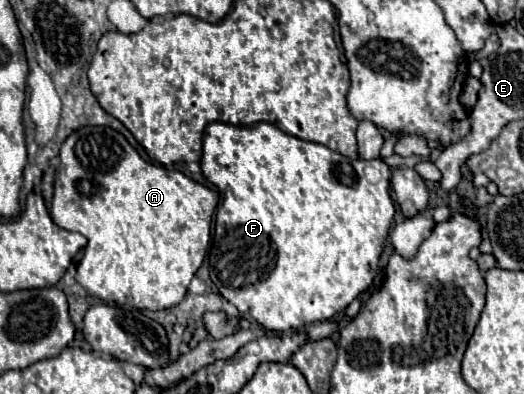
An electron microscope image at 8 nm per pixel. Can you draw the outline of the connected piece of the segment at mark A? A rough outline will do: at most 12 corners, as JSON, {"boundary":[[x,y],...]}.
{"boundary":[[109,127],[59,153],[53,221],[89,239],[77,283],[183,301],[217,191]]}

